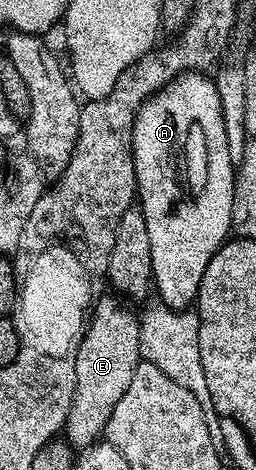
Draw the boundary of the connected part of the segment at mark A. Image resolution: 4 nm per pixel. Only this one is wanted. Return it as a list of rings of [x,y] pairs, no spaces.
[[[189,71],[168,82],[163,89],[153,93],[144,106],[138,111],[136,122],[132,128],[132,150],[134,151],[134,171],[136,172],[136,192],[138,208],[145,217],[147,234],[150,235],[150,256],[153,263],[152,279],[154,289],[163,299],[163,304],[173,311],[184,311],[195,302],[198,287],[202,283],[202,275],[206,275],[206,263],[212,258],[225,241],[229,240],[232,228],[232,208],[234,207],[234,183],[236,182],[236,165],[230,157],[227,147],[226,123],[223,122],[222,103],[219,101],[219,91],[215,80],[207,72]]]

